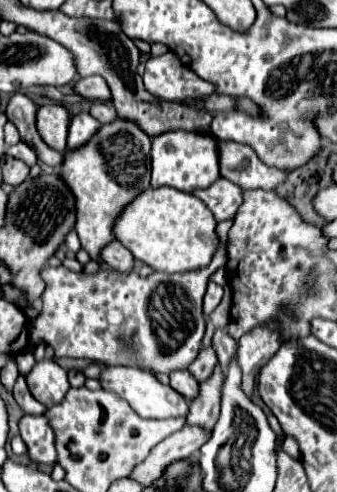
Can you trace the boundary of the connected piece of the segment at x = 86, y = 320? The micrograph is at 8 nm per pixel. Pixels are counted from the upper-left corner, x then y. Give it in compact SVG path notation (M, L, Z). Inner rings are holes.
M220 245L206 269L182 275L154 271L150 277L142 279L136 271L120 273L102 269L96 275L86 275L66 267L44 267L44 309L32 323L30 343L36 345L38 341L44 341L54 349L56 357L88 357L106 365L140 367L150 373L184 369L196 359L206 331L202 297L206 293L208 277L222 265L226 265L226 251ZM120 337L132 339L136 353L124 353L118 343Z

